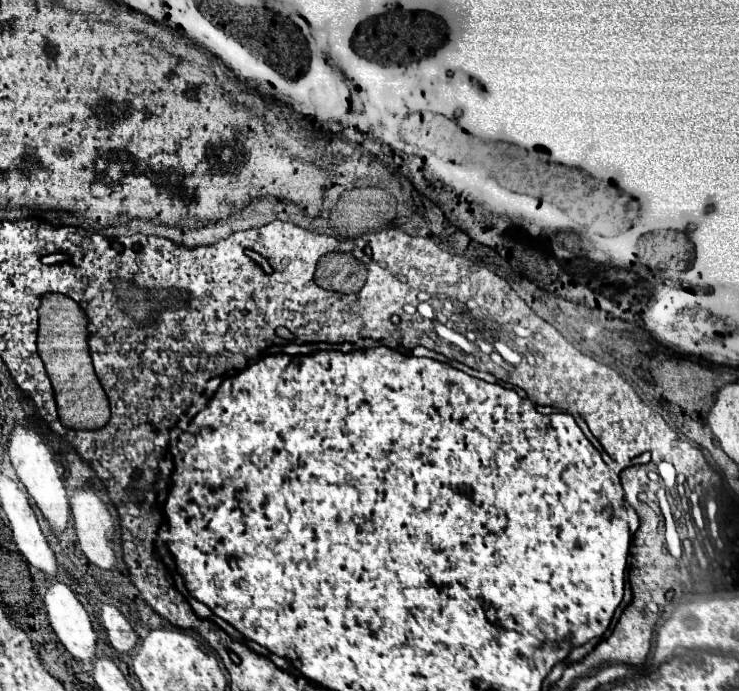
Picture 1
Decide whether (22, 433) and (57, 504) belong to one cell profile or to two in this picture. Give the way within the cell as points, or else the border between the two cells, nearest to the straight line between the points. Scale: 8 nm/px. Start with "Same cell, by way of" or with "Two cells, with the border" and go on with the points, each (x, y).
Same cell, by way of (37, 469)

